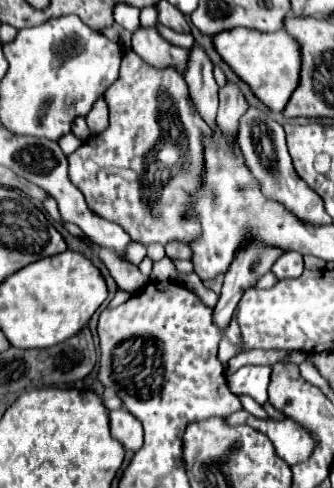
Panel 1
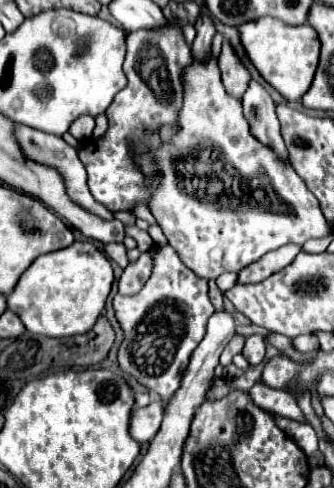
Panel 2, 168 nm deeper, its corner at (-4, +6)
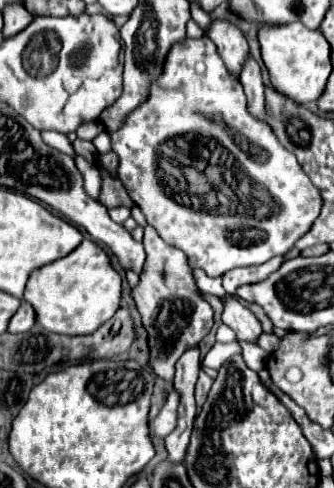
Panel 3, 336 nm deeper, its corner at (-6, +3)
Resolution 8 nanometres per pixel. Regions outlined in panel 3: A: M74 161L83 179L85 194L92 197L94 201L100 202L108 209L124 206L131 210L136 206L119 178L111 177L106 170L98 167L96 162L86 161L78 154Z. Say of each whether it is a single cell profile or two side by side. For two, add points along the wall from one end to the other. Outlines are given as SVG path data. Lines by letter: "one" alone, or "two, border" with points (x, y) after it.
A: two, border (98, 167), (101, 177), (98, 196), (100, 201)

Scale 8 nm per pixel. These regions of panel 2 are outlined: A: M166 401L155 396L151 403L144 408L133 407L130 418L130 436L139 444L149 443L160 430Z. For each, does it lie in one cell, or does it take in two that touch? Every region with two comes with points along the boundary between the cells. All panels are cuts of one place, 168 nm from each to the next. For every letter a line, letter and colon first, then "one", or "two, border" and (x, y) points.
A: one

